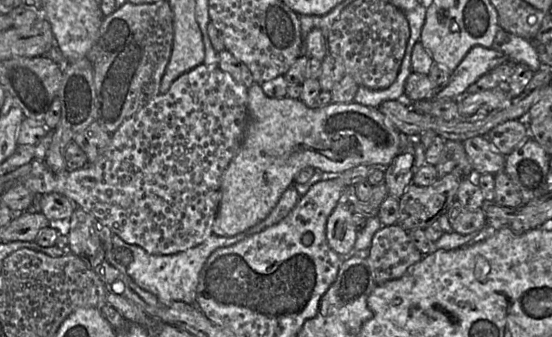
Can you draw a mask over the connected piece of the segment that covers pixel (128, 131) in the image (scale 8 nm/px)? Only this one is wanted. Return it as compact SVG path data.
M203 64L180 75L170 86L165 94L158 94L145 106L138 110L133 116L125 120L121 126L111 135L111 142L94 164L71 171L65 170L61 173L53 173L45 163L36 163L26 175L18 179L27 189L36 195L57 193L70 199L76 207L80 207L93 215L105 227L108 227L114 234L118 235L124 242L136 245L151 255L173 255L186 251L204 242L212 233L212 225L215 220L221 198L220 181L224 170L238 152L247 120L248 120L248 89L238 84L226 72L219 68L207 67Z

